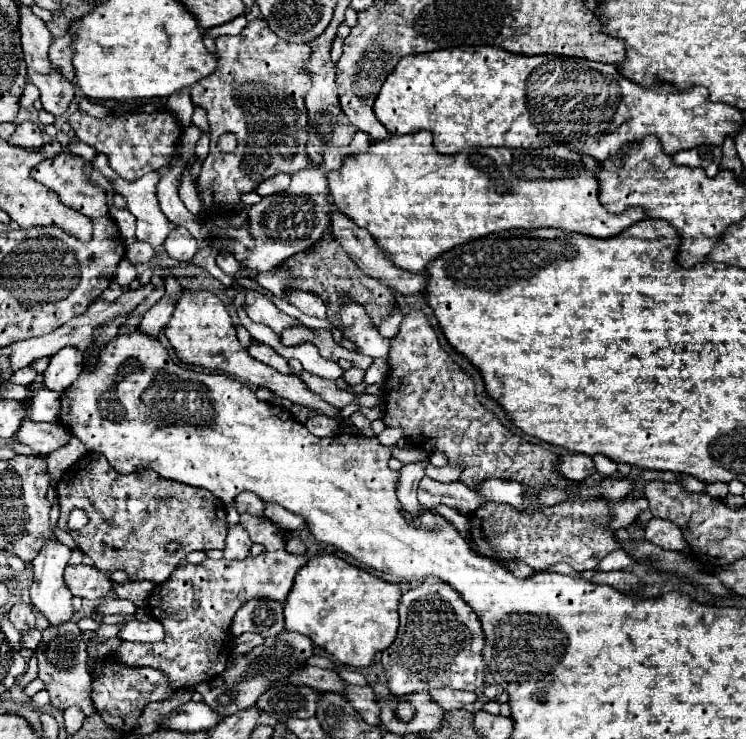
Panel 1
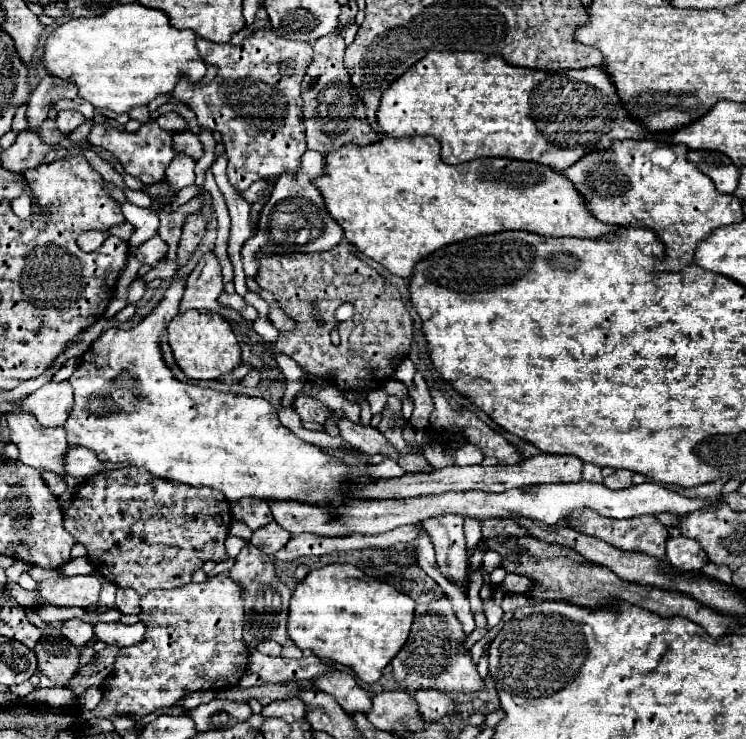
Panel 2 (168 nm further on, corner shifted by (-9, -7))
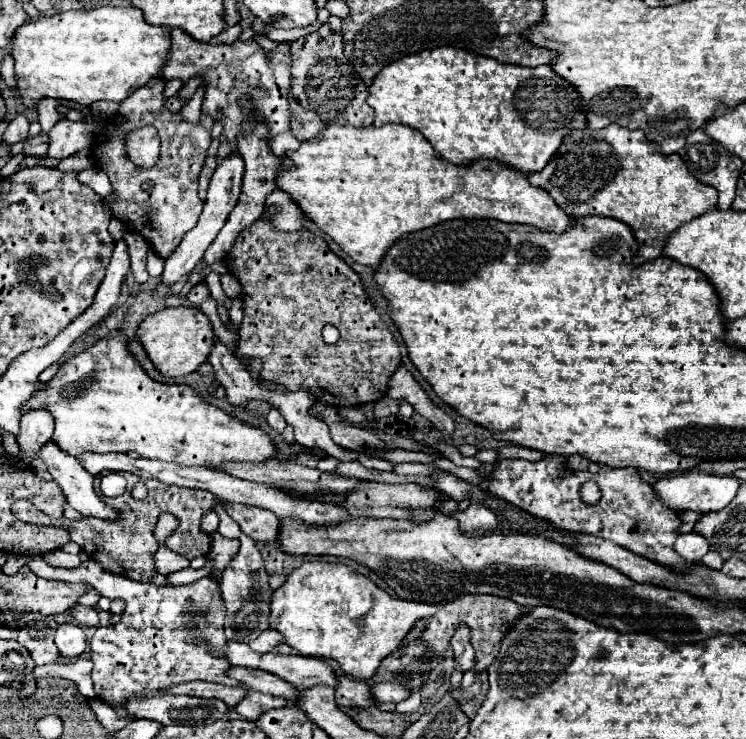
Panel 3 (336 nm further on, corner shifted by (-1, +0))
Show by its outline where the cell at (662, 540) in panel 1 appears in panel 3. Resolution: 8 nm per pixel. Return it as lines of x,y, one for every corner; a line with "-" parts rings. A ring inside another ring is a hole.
697,532
679,534
673,548
687,562
701,562
701,558
709,552
707,540
701,534
697,534

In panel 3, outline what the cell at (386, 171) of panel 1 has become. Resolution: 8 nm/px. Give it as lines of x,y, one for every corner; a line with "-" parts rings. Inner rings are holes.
401,124
361,130
327,126
317,138
289,152
285,166
287,170
275,178
275,184
289,192
305,216
329,234
343,252
373,268
383,262
391,244
403,234
447,220
495,218
557,234
573,228
577,220
563,212
547,190
533,186
527,174
495,160
475,160
467,166
445,162
419,130
-
289,160
295,168
289,168

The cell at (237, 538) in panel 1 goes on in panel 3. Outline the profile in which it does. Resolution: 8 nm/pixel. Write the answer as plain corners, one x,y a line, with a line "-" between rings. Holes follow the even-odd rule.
241,536
241,548
233,556
233,560
227,564
227,568
221,572
221,592
227,606
227,618
225,618
225,636
229,640
239,642
251,642
255,640
263,630
269,628
269,606
273,588
269,586
269,574
265,570
265,562
261,558
261,552
257,550
255,540
249,536

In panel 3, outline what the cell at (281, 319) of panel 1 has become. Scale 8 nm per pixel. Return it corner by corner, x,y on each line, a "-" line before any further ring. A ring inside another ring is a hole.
197,284
197,286
193,286
193,288
189,290
187,298
189,298
189,302
193,302
193,304
203,304
205,300
211,298
211,292
209,292
209,288
207,288
205,284

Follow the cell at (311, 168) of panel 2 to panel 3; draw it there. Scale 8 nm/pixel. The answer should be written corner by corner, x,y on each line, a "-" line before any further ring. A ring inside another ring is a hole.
285,132
283,136
275,136
275,144
271,146
271,150
273,150
273,154
275,156
281,156
283,152
287,154
287,152
293,152
295,148
299,148
301,144
299,144
299,140
295,140
295,136
291,134
291,132

